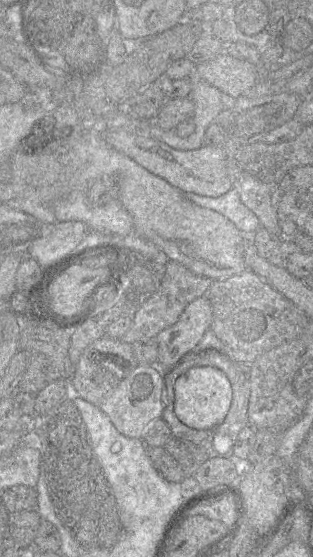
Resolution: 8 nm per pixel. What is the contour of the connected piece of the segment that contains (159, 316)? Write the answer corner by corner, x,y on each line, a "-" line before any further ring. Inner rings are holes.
169,260
165,265
158,289
138,308
133,315
131,328
119,340
133,344
140,340
156,338
161,331
179,320
191,302
205,296
211,283
210,279
197,276
180,263

